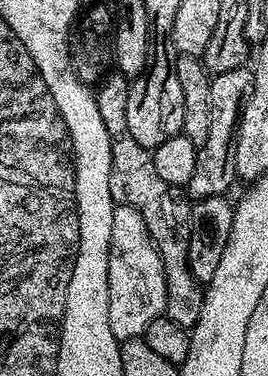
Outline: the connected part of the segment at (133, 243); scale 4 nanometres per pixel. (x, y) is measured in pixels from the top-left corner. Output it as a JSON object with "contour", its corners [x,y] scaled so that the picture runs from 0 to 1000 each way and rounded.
{"contour":[[[440,543],[422,551],[410,590],[410,654],[403,657],[403,843],[410,888],[451,910],[519,904],[545,867],[575,846],[616,838],[619,729],[612,699],[590,676],[560,612],[545,612],[545,580],[500,548]]]}

